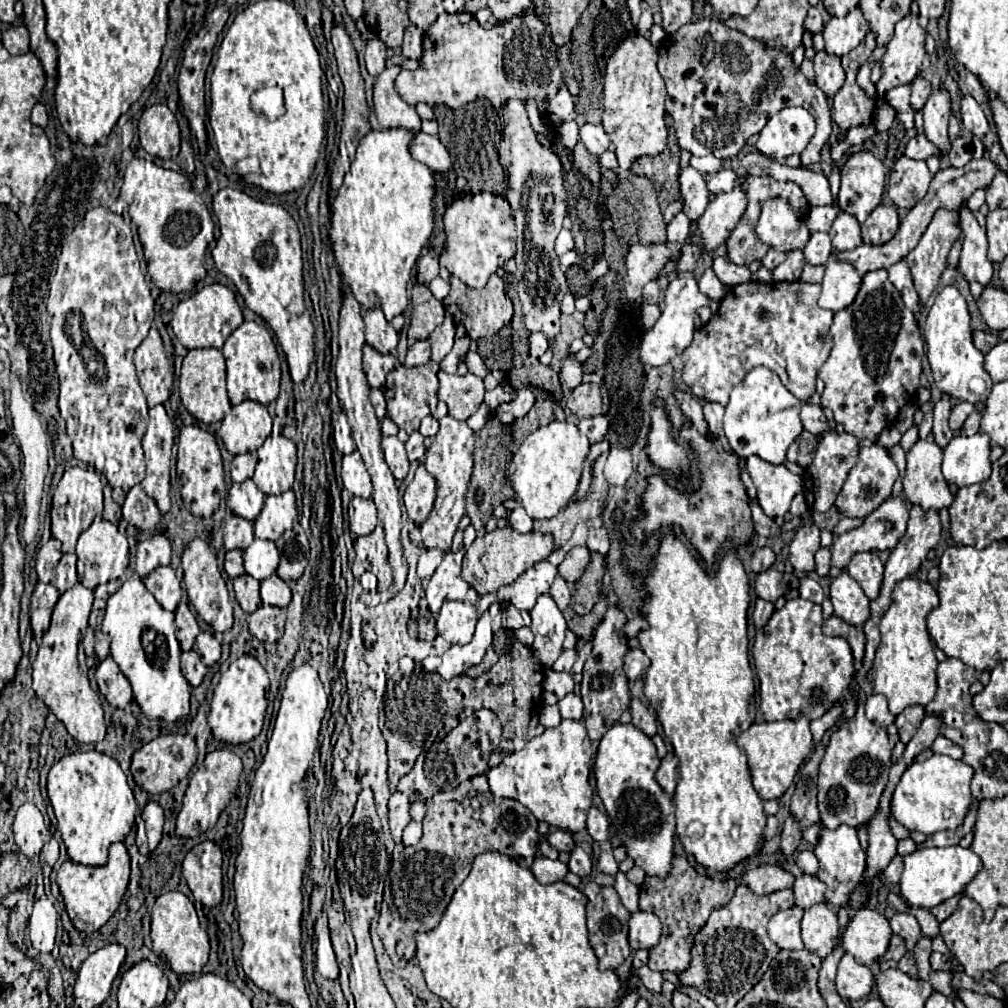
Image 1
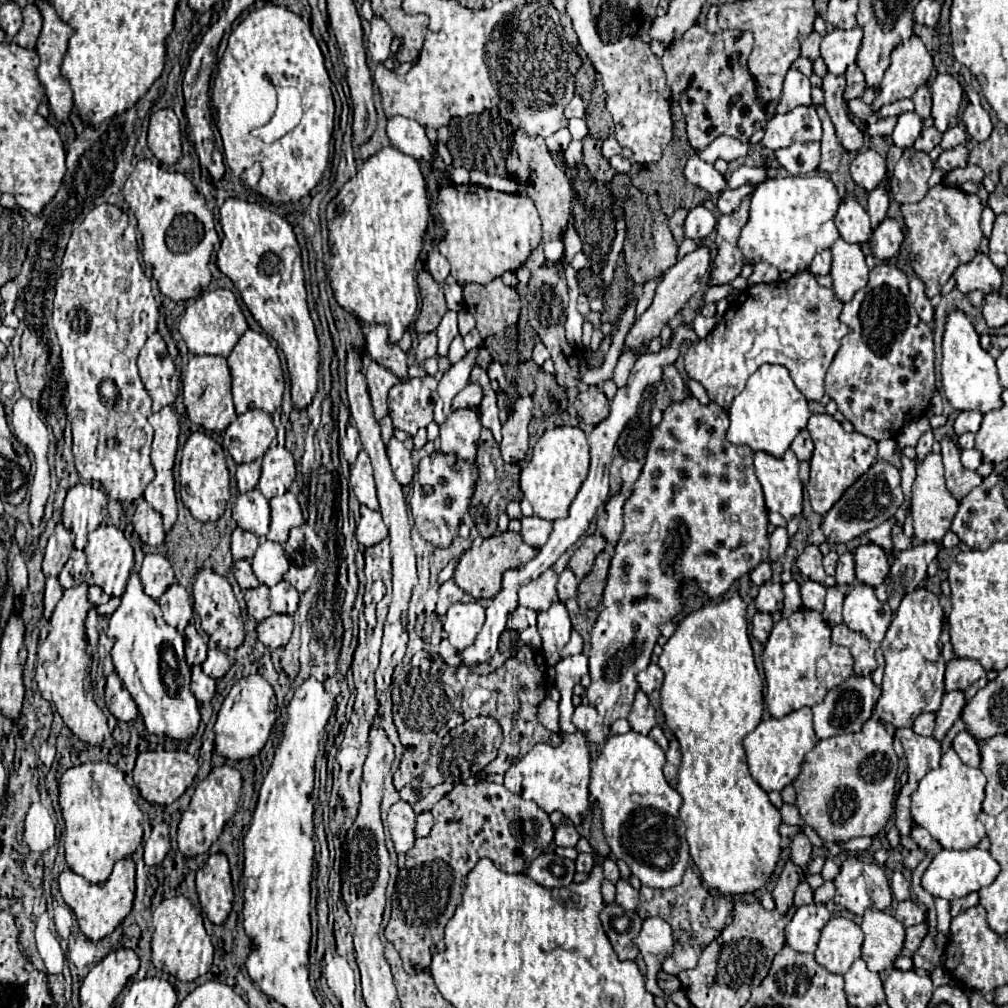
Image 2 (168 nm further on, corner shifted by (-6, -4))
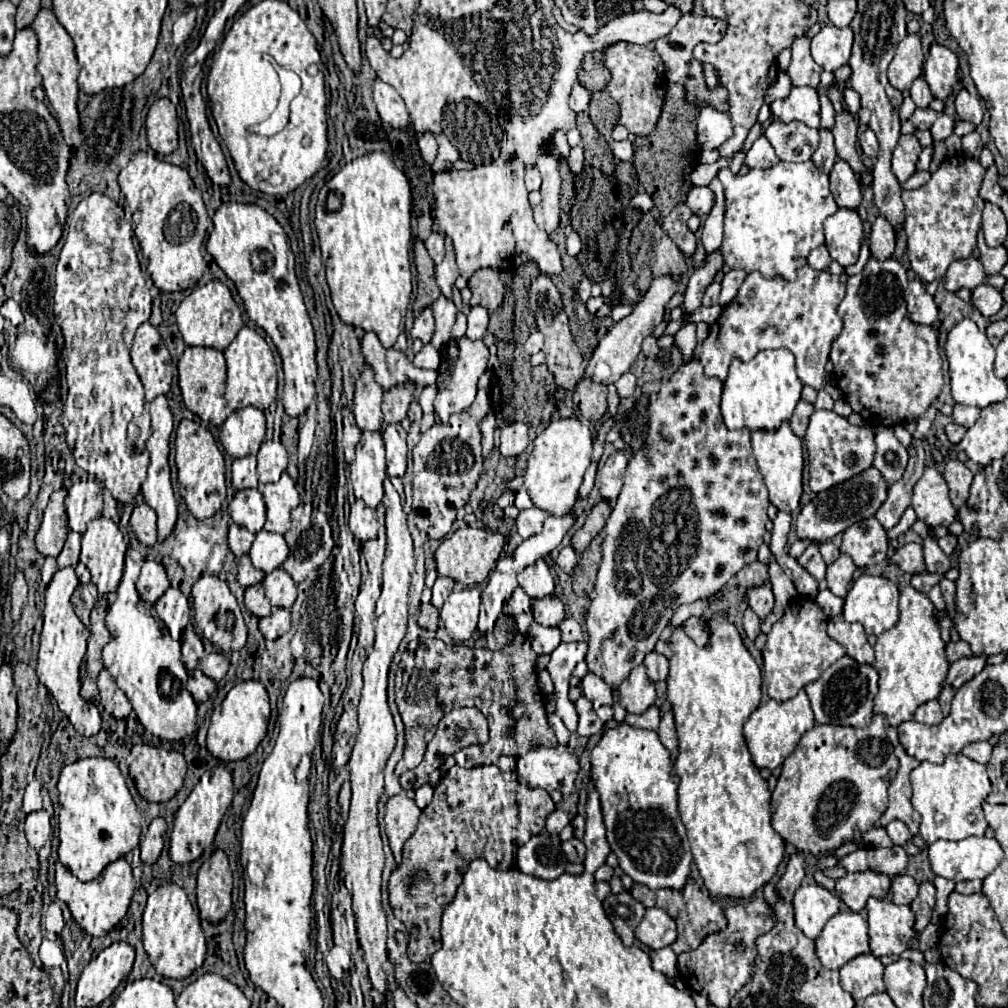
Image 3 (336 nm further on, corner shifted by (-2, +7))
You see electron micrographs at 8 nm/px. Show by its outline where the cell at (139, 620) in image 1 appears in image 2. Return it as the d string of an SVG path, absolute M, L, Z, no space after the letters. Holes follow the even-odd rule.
M132 573L128 579L124 595L122 595L122 603L110 617L108 635L114 635L114 639L116 639L116 643L112 647L114 669L120 675L128 693L132 695L132 699L144 719L146 731L152 735L166 735L166 737L178 739L178 741L194 737L194 733L198 731L200 725L201 715L198 701L194 699L194 695L190 691L190 667L185 659L184 637L178 631L174 631L174 627L164 623L162 615L158 619L158 603L144 593L138 573Z

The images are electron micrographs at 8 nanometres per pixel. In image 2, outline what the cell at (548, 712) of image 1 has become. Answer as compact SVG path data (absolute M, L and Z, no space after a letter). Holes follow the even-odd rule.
M584 653L580 655L570 655L566 659L560 659L556 663L556 689L560 691L560 725L564 733L576 733L576 727L572 723L572 689L580 679L588 673L588 657Z

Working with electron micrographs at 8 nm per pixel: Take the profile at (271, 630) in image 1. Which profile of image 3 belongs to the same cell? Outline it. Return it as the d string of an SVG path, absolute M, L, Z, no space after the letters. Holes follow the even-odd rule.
M274 608L270 616L260 618L258 628L264 634L264 638L268 638L268 640L280 638L290 628L290 610L286 610L286 608Z

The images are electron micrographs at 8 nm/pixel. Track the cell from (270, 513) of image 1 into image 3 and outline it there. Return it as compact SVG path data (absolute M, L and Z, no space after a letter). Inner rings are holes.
M284 472L282 478L274 484L266 484L262 490L266 502L266 524L268 532L284 534L290 528L290 512L298 506L300 496L292 478Z

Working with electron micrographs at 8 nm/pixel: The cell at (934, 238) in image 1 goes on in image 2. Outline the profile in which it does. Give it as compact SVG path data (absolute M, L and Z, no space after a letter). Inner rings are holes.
M944 183L932 187L922 201L902 205L904 223L910 237L910 265L914 273L924 281L926 295L930 299L940 293L958 265L970 263L978 253L978 245L982 241L982 209L984 205L978 195L968 195L962 189L948 187Z

